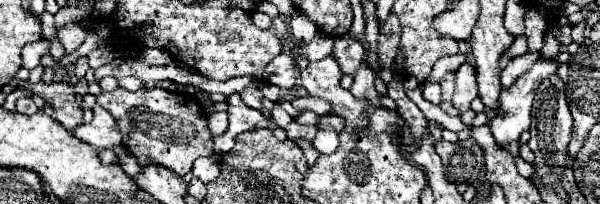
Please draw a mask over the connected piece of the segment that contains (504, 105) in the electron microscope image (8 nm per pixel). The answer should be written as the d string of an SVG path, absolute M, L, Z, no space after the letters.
M539 57L537 63L535 63L529 71L525 71L525 75L521 75L521 79L517 79L517 81L513 83L513 87L501 91L501 111L503 111L505 115L495 115L489 127L491 127L491 131L493 131L495 141L497 141L499 145L503 145L513 157L519 155L519 147L517 147L519 135L529 129L529 123L531 123L529 111L531 111L531 103L533 103L535 91L537 91L537 87L539 87L549 75L557 73L557 65L559 65L559 61L555 61L555 59Z

